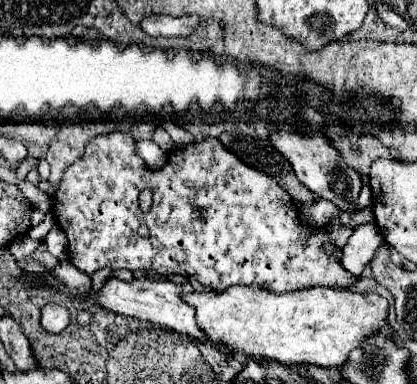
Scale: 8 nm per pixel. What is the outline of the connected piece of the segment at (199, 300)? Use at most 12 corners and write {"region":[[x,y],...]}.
{"region":[[315,286],[183,296],[233,356],[339,368],[387,300]]}

